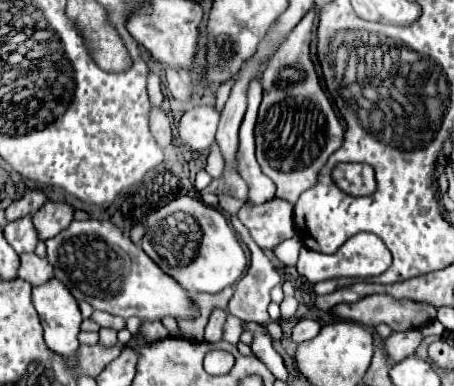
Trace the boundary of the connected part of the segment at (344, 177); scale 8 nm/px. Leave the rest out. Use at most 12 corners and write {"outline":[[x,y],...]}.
{"outline":[[341,162],[333,170],[335,184],[351,196],[375,192],[369,164]]}

